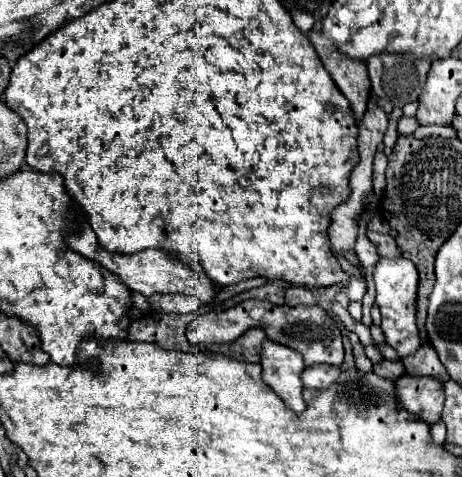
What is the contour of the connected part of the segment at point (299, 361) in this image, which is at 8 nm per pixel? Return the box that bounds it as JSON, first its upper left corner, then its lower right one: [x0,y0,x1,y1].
[263,340,307,414]

